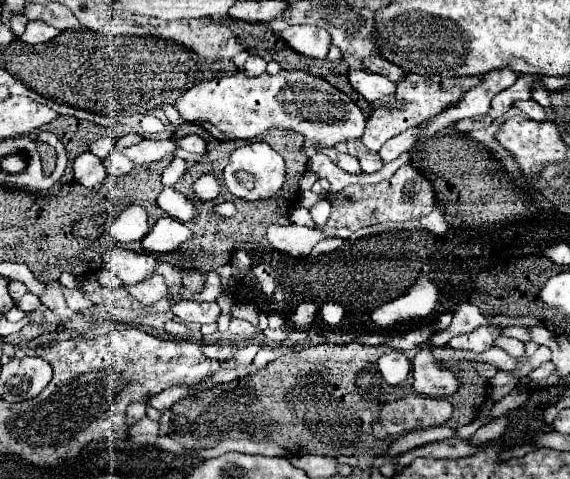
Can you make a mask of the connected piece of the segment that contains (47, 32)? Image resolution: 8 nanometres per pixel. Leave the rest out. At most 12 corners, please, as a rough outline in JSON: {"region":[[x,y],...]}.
{"region":[[31,20],[19,40],[39,44],[55,38],[57,28]]}

